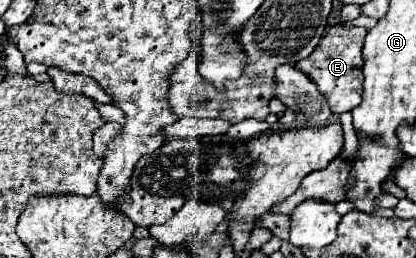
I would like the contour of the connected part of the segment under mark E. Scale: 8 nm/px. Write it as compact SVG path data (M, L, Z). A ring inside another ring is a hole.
M341 23L333 25L323 35L319 47L309 57L295 63L297 69L305 71L317 83L319 91L325 95L325 99L335 115L351 111L353 107L357 107L361 103L361 67L363 67L361 47L363 47L365 35L367 35L365 27L347 29Z

